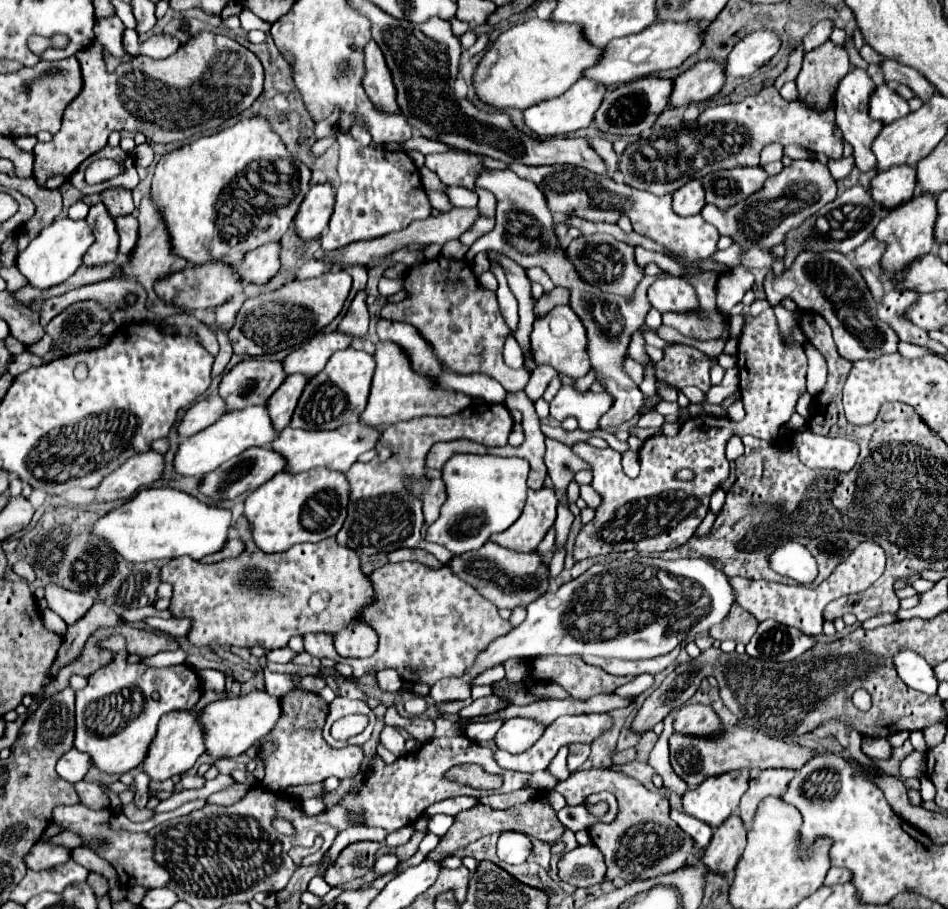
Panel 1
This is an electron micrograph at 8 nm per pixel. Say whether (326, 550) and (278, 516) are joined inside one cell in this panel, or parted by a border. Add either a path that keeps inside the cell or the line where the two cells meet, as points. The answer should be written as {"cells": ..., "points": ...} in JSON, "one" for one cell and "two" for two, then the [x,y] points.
{"cells":"two","points":[[241,513],[250,523],[251,535],[256,546],[267,553],[286,552],[286,550],[289,550],[297,543],[318,543],[326,538],[336,537]]}

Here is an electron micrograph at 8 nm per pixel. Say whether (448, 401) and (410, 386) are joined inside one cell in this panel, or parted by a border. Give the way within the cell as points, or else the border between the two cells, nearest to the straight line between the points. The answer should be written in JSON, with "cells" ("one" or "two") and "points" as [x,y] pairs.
{"cells":"one","points":[[427,399]]}

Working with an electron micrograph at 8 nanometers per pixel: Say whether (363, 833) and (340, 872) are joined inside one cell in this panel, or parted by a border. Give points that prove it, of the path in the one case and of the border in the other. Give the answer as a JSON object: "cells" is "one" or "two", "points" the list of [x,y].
{"cells":"two","points":[[333,863],[338,859],[338,856],[342,853],[342,850],[344,850],[346,846],[349,846],[354,842],[376,841],[382,844]]}

